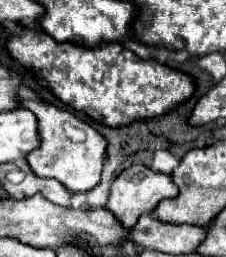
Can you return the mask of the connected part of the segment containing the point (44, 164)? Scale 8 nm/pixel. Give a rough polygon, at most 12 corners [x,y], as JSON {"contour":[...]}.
{"contour":[[19,98],[39,122],[27,164],[39,178],[87,192],[107,140],[55,104]]}

